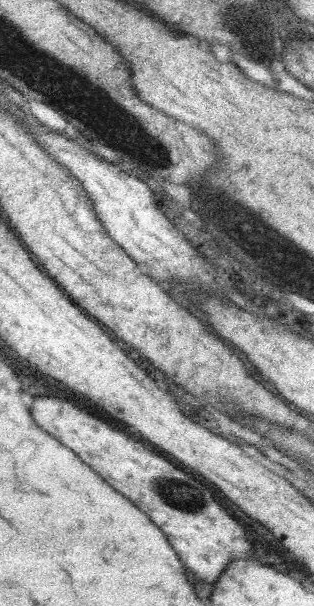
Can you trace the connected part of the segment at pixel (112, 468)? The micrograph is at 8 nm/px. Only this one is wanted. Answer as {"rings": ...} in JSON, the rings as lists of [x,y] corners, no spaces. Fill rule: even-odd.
{"rings":[[[33,397],[31,417],[37,427],[55,437],[61,445],[71,449],[85,465],[89,465],[105,483],[129,499],[139,511],[167,537],[167,543],[183,563],[185,571],[205,583],[213,583],[225,565],[235,559],[251,560],[251,547],[241,525],[237,525],[211,497],[199,481],[175,468],[167,459],[130,439],[127,433],[113,431],[103,421],[85,415],[71,403],[55,397]]]}

